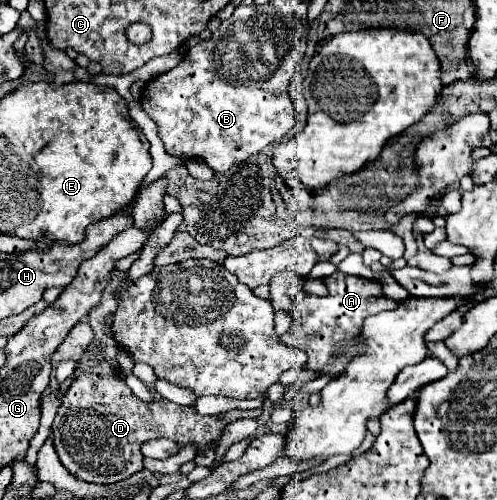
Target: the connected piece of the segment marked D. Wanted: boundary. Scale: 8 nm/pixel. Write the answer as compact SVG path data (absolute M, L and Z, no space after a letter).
M89 374L79 376L63 396L53 422L53 438L61 464L75 478L93 484L115 484L141 470L139 448L145 440L165 436L177 442L179 448L191 444L195 450L207 450L221 438L225 426L219 416L201 416L195 408L183 408L165 398L143 402L119 374Z

